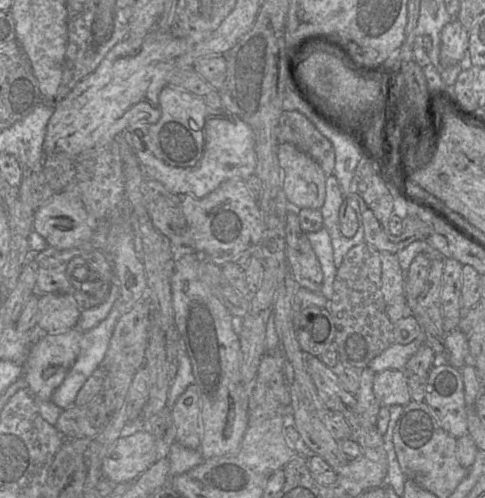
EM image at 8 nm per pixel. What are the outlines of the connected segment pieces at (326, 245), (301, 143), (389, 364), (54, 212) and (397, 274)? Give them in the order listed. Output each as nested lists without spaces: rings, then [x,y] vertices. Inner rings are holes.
[[[325,227],[317,232],[307,233],[307,236],[323,272],[323,284],[320,292],[330,301],[334,294],[334,281],[338,270],[334,264],[331,237]]]
[[[283,111],[276,127],[278,143],[290,143],[311,156],[327,176],[333,175],[335,153],[330,141],[298,111]]]
[[[424,333],[409,344],[394,343],[373,358],[367,367],[375,373],[387,369],[404,370],[408,360],[425,344]]]
[[[56,193],[35,212],[34,231],[40,234],[49,247],[64,250],[80,246],[92,246],[92,238],[98,223],[90,216],[77,193]]]
[[[380,252],[381,258],[381,291],[383,294],[386,314],[395,324],[403,317],[410,315],[406,305],[404,286],[405,274],[398,262],[397,254]]]

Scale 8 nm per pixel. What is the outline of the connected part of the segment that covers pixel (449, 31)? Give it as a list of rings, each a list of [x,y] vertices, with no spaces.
[[[457,19],[447,23],[440,33],[439,62],[444,68],[465,63],[469,45],[468,31]]]

